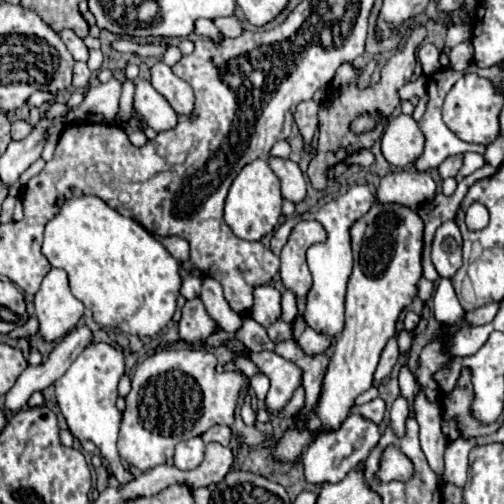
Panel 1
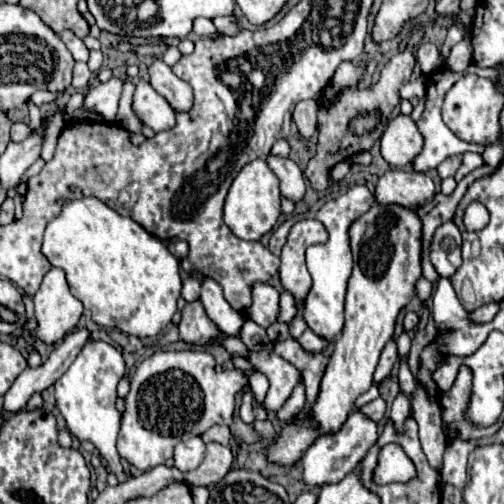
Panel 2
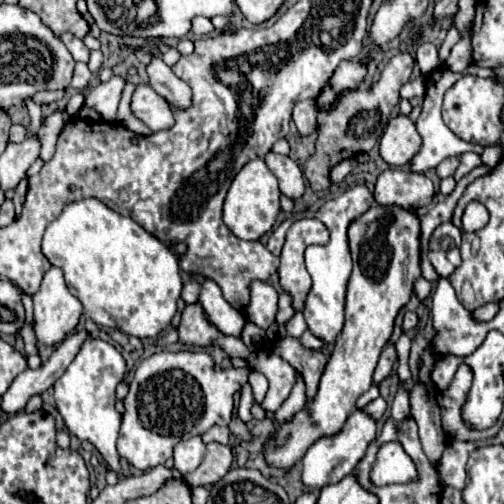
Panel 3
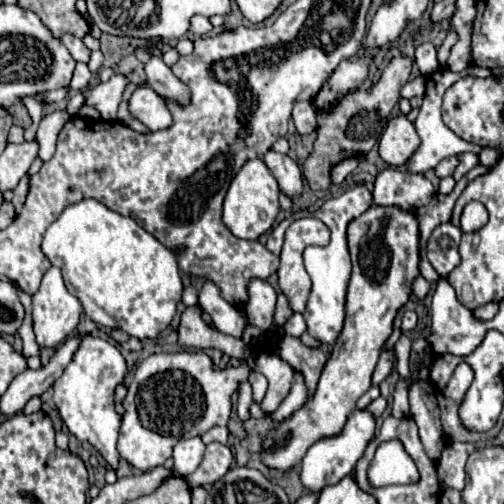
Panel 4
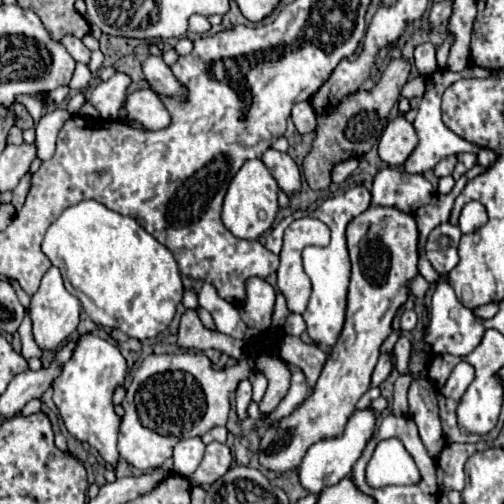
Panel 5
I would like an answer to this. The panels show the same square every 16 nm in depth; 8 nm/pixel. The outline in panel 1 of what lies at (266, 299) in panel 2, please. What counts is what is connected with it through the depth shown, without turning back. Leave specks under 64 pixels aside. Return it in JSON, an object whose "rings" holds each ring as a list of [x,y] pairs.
{"rings":[[[260,286],[254,290],[254,306],[252,306],[252,318],[260,322],[262,326],[270,326],[282,316],[282,294],[274,286]]]}

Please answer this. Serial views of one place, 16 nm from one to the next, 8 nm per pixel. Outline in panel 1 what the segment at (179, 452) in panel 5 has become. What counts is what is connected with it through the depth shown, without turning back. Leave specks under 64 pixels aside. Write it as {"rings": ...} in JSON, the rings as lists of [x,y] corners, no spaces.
{"rings":[[[190,438],[186,442],[180,442],[176,446],[176,452],[174,452],[174,464],[180,468],[180,470],[190,470],[190,468],[196,468],[204,458],[204,442],[202,438]]]}

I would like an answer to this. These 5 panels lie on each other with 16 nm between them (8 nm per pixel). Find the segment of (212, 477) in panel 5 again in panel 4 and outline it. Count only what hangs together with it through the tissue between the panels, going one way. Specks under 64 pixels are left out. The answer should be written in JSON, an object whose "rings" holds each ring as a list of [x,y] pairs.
{"rings":[[[212,442],[206,446],[202,464],[192,474],[188,474],[184,478],[192,488],[194,486],[210,486],[210,484],[218,482],[230,470],[230,464],[232,464],[230,448],[224,444]]]}

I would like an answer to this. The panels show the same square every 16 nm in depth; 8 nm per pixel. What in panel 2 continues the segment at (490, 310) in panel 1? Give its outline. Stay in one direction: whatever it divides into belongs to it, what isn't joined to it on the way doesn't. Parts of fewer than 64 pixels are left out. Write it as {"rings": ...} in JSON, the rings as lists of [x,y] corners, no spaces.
{"rings":[[[492,302],[492,304],[484,304],[484,306],[476,308],[476,310],[472,310],[468,314],[468,318],[474,324],[486,324],[486,322],[492,322],[492,318],[496,316],[496,312],[498,312],[498,304]]]}

